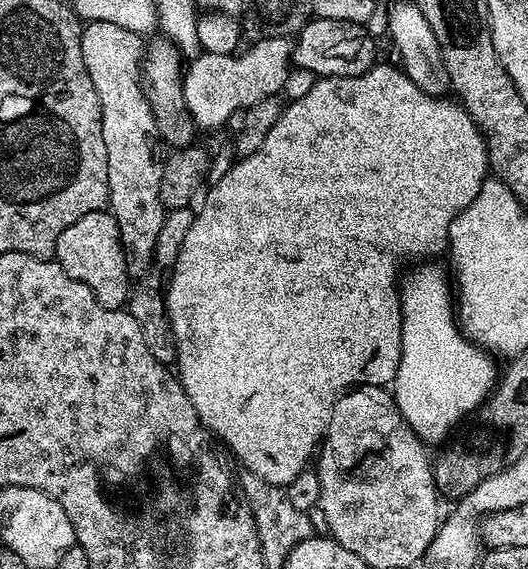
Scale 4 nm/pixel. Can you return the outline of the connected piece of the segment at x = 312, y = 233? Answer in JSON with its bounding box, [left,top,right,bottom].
[165,63,489,487]

